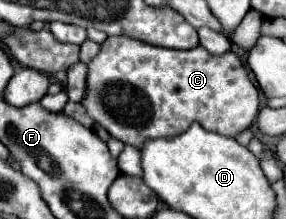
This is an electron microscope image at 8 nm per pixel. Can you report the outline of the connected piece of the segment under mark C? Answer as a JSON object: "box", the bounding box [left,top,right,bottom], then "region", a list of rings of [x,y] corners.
{"box":[82,36,260,150],"region":[[[110,36],[104,40],[102,50],[96,54],[96,58],[88,64],[88,88],[82,104],[86,112],[114,138],[140,150],[146,140],[178,136],[186,132],[192,122],[198,122],[204,130],[236,138],[256,120],[260,98],[256,86],[248,78],[246,68],[234,52],[212,56],[202,46],[192,50],[170,50],[150,46],[126,36]]]}

